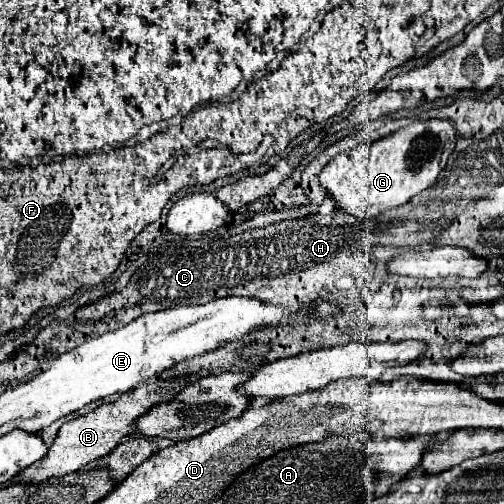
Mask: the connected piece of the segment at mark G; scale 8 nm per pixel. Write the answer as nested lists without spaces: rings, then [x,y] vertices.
[[[448,119],[416,121],[414,125],[408,125],[372,145],[358,145],[336,155],[320,171],[320,187],[324,187],[328,197],[336,201],[338,211],[370,221],[392,207],[412,201],[412,197],[416,197],[420,191],[432,187],[438,173],[446,167],[454,145],[456,135]]]

